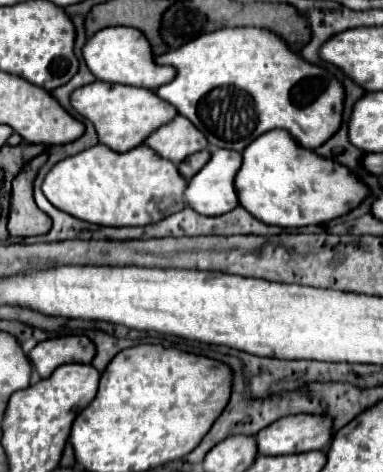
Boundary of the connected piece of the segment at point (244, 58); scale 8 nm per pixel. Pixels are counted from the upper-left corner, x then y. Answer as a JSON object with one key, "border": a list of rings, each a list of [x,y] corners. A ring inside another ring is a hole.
{"border":[[[237,26],[237,28],[221,28],[221,30],[217,30],[217,32],[209,32],[209,34],[203,34],[203,36],[199,36],[199,38],[195,38],[195,40],[191,40],[191,42],[187,42],[187,44],[183,44],[181,48],[177,48],[177,50],[171,50],[171,52],[165,52],[165,54],[161,54],[161,56],[157,56],[155,58],[155,62],[157,64],[169,64],[169,66],[173,66],[175,70],[177,70],[177,76],[175,76],[175,80],[173,82],[169,82],[169,84],[165,84],[165,86],[161,86],[161,88],[157,88],[157,94],[163,98],[163,100],[167,100],[167,102],[171,102],[177,110],[179,110],[179,116],[175,118],[175,120],[171,120],[169,124],[165,124],[165,126],[161,126],[159,130],[155,130],[147,140],[145,140],[145,144],[147,146],[151,146],[159,156],[163,156],[163,158],[167,158],[167,160],[173,160],[173,162],[183,162],[189,154],[195,154],[195,152],[199,152],[199,150],[203,150],[203,148],[207,148],[207,142],[211,144],[211,146],[217,146],[217,148],[227,148],[227,150],[235,150],[235,152],[243,152],[255,138],[259,138],[261,134],[265,134],[265,132],[269,132],[269,130],[275,130],[275,128],[283,128],[283,130],[287,130],[287,132],[291,132],[291,136],[301,144],[301,146],[305,146],[305,148],[311,148],[311,150],[315,150],[315,148],[319,148],[319,146],[323,146],[337,130],[339,130],[339,126],[341,126],[341,120],[343,120],[343,102],[345,102],[345,88],[343,88],[343,84],[327,70],[327,68],[321,68],[321,66],[317,66],[317,64],[311,64],[311,62],[307,62],[307,60],[303,60],[299,54],[295,54],[287,44],[285,44],[285,40],[283,38],[279,38],[275,32],[271,32],[271,30],[263,30],[263,28],[255,28],[255,26]]]}

